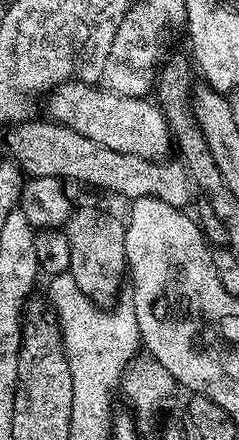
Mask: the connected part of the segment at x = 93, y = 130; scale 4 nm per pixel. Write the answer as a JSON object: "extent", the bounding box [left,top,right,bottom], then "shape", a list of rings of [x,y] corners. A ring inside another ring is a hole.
{"extent":[47,81,173,161],"shape":[[[67,81],[55,86],[47,97],[47,116],[51,120],[78,135],[86,135],[86,139],[94,139],[94,143],[102,143],[102,147],[110,147],[110,151],[122,151],[122,155],[138,155],[151,161],[167,158],[173,152],[168,120],[155,100],[113,93],[107,87],[97,87],[87,81]]]}

